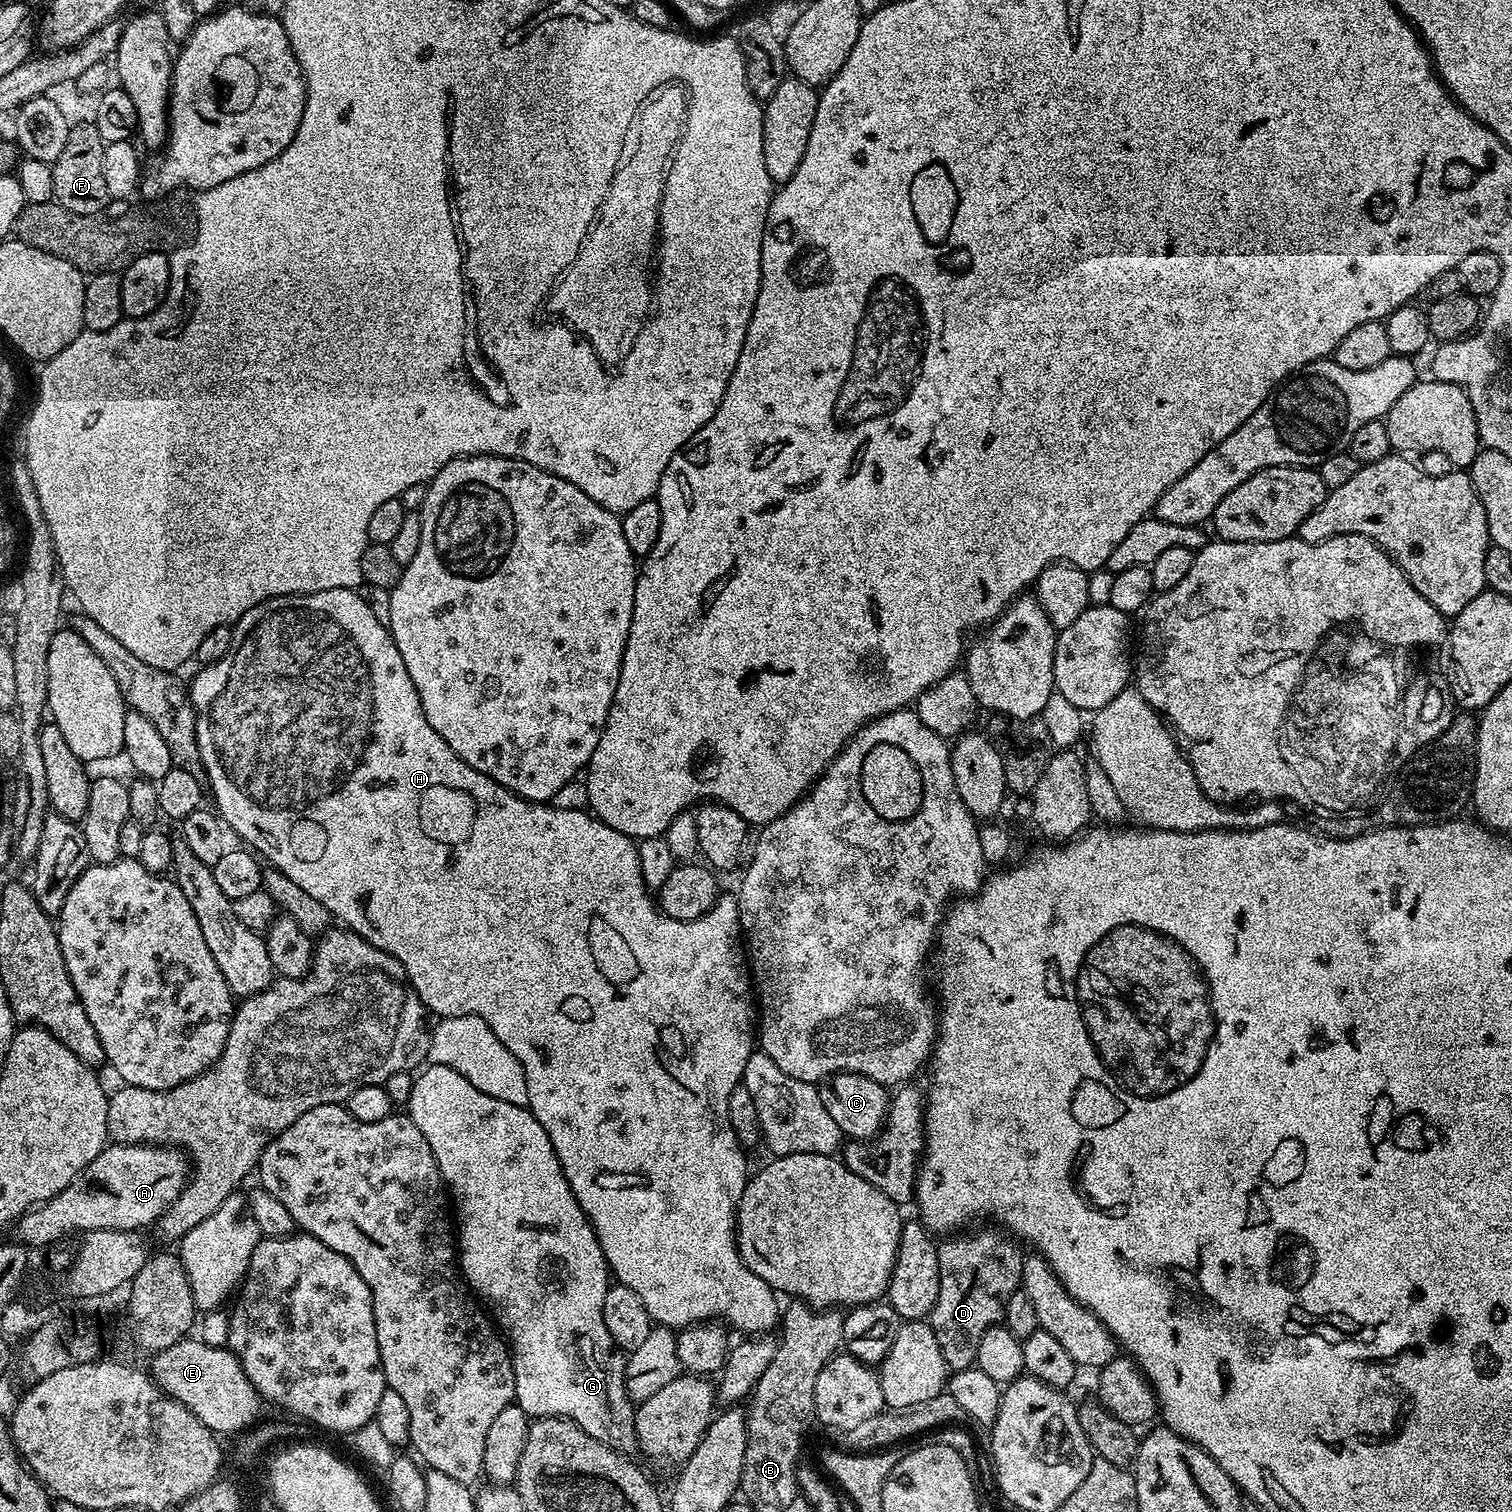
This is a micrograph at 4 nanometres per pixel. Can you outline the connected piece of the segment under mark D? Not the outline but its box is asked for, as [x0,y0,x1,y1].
[930,1230,1025,1372]

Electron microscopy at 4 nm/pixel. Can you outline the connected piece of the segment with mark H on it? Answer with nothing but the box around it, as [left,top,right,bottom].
[190,588,782,1334]

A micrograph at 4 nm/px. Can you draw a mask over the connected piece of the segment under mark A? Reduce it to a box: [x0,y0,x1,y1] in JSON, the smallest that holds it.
[15,1143,190,1250]

